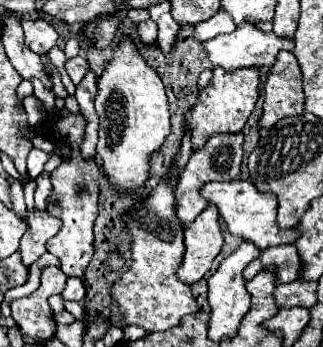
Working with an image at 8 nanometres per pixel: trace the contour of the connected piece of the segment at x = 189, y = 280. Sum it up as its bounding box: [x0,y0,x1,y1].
[177,206,223,284]

